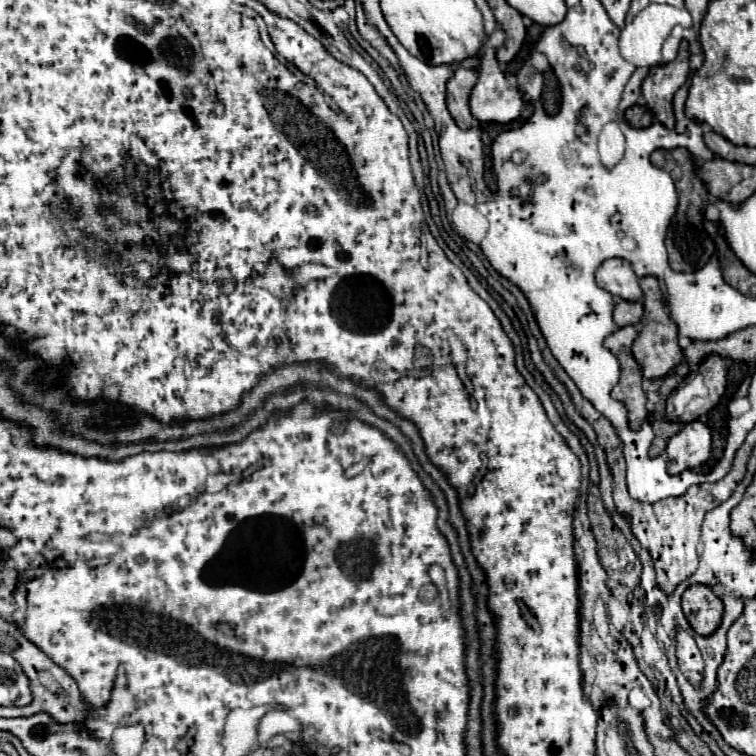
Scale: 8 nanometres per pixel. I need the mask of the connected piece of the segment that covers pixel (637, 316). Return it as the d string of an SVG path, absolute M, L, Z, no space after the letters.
M620 301L614 307L614 323L618 327L626 327L626 325L636 325L642 319L642 303L636 301Z

